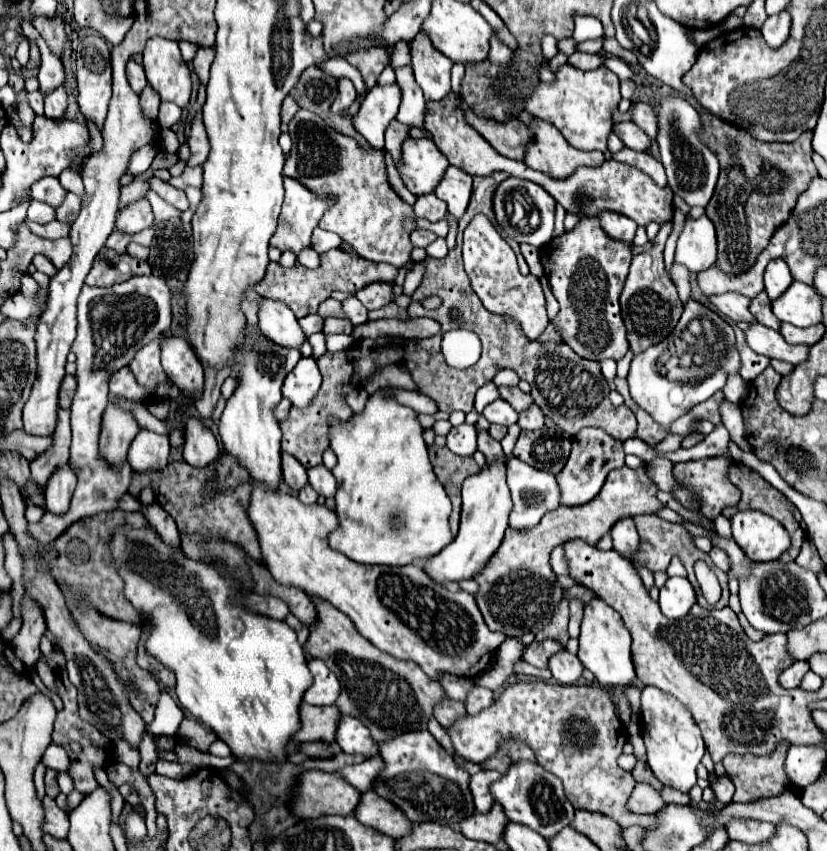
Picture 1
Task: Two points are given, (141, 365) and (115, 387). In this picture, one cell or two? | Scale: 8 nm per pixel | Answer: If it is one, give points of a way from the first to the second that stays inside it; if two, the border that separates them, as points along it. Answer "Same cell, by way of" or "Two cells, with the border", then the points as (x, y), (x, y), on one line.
Two cells, with the border (128, 366), (136, 375), (139, 383), (151, 388), (153, 393)

